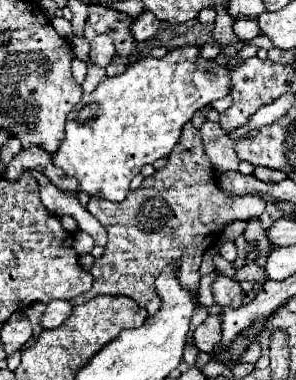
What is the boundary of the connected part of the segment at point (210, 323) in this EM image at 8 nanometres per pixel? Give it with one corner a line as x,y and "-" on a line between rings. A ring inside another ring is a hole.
220,314
208,316
196,330
194,330
194,344
202,352
212,352
220,342

